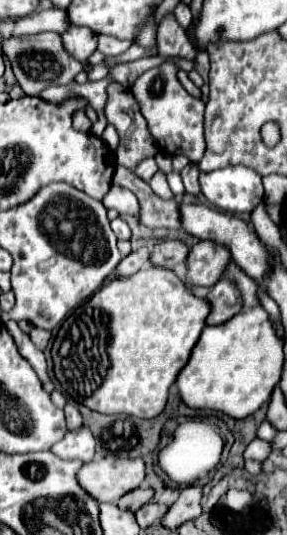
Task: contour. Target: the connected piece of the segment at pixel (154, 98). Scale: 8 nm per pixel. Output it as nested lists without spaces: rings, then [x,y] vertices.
[[[163,63],[161,67],[145,71],[137,81],[129,87],[133,97],[139,103],[141,115],[147,121],[147,127],[161,147],[161,151],[169,155],[187,155],[193,163],[203,157],[205,139],[203,139],[203,109],[205,103],[201,99],[193,99],[177,81],[177,67],[173,63]]]

